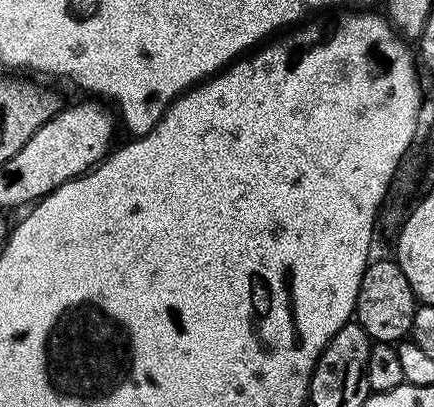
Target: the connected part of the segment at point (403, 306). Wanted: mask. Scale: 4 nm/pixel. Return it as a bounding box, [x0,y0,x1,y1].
[353,260,416,342]

